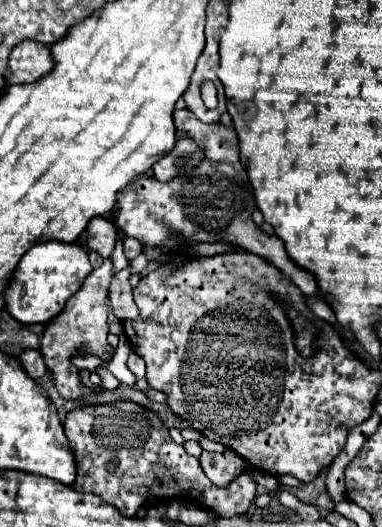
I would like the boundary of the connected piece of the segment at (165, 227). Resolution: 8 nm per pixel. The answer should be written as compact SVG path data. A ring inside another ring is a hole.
M175 110L173 114L177 138L189 136L205 152L205 160L191 170L189 174L175 176L169 182L159 182L153 176L143 176L133 184L127 184L117 194L117 218L115 224L131 238L137 238L141 244L157 248L173 248L177 238L169 234L169 228L185 238L185 242L227 242L239 246L247 252L253 252L269 260L279 268L305 296L319 296L317 282L313 274L299 268L293 260L287 258L283 242L277 236L267 236L251 218L255 210L253 188L249 184L247 172L239 160L239 140L233 128L217 124L203 124L193 116L193 112Z

